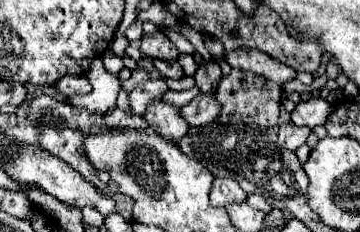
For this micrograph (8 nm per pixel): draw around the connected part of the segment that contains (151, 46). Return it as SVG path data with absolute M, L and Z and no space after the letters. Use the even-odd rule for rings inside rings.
M163 32L143 34L141 52L149 58L163 58L163 60L173 60L179 56L179 50L171 44L171 40Z

